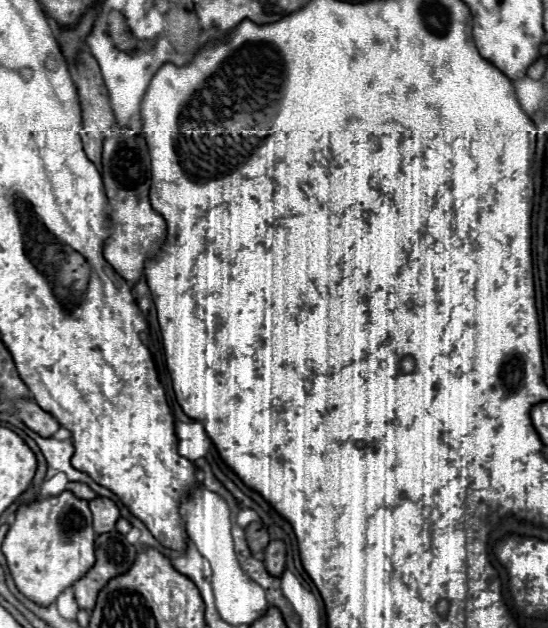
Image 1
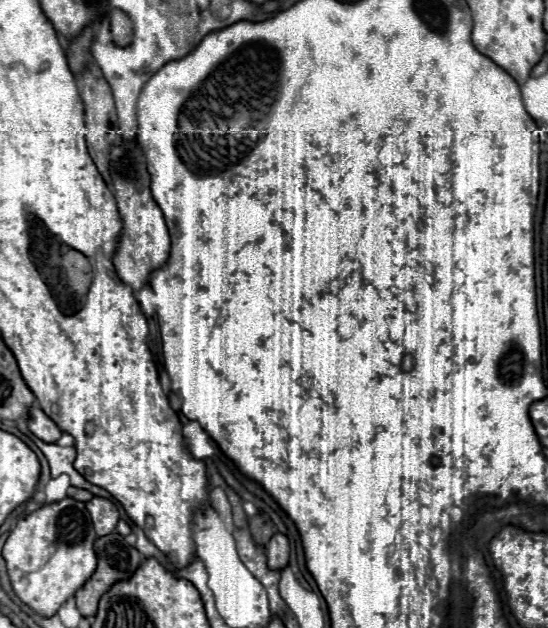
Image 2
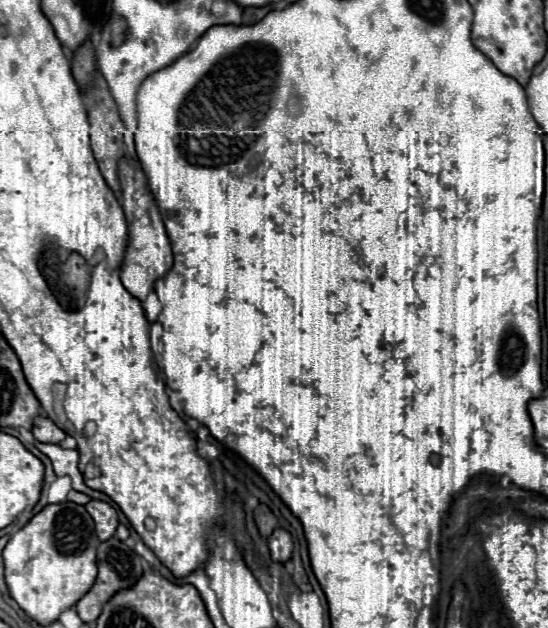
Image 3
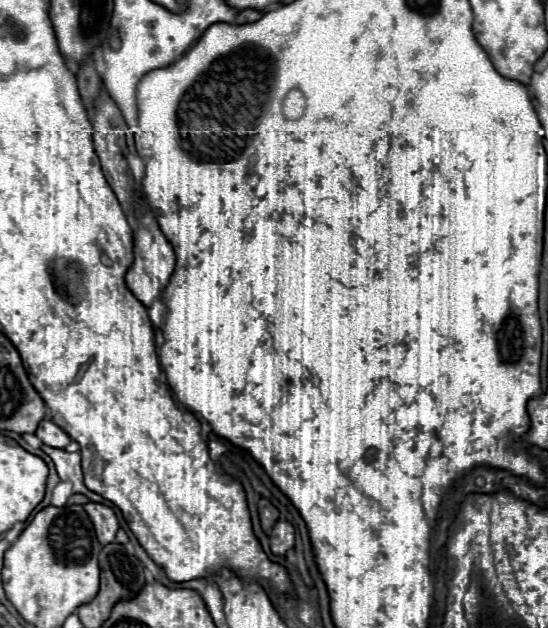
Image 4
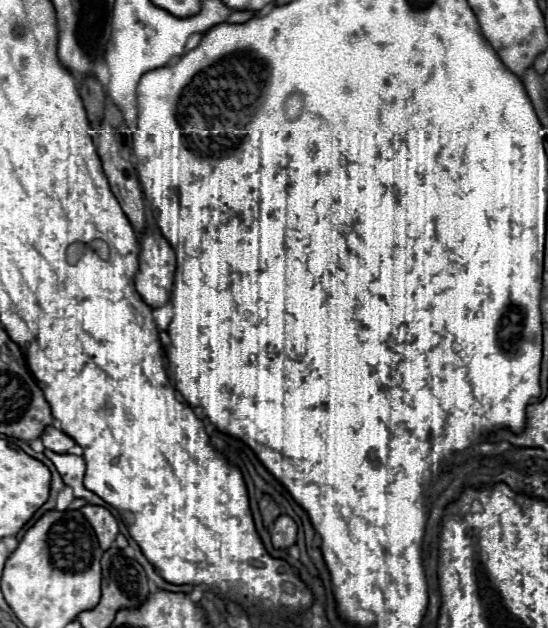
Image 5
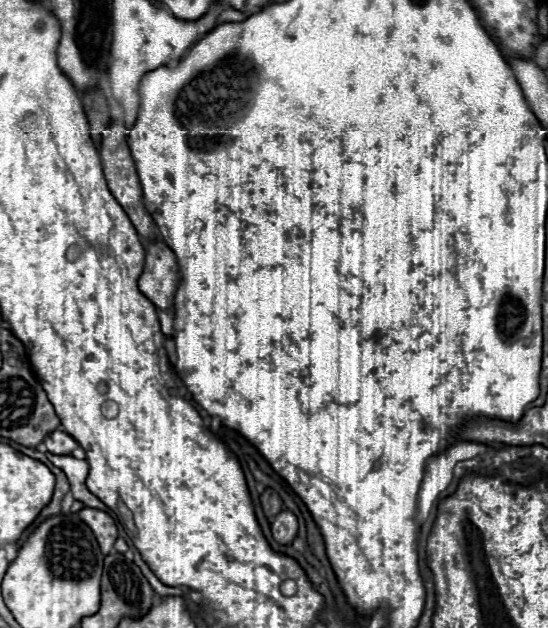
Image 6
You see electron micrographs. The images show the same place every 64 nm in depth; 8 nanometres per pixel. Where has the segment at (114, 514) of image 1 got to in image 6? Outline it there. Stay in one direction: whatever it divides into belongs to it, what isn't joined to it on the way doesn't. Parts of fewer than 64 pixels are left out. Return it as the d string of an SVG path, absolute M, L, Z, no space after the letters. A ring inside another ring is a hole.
M82 508L78 514L92 528L92 532L100 544L100 550L104 554L110 552L116 538L118 538L118 528L116 528L114 518L110 514L106 514L104 510L98 510L98 508Z

